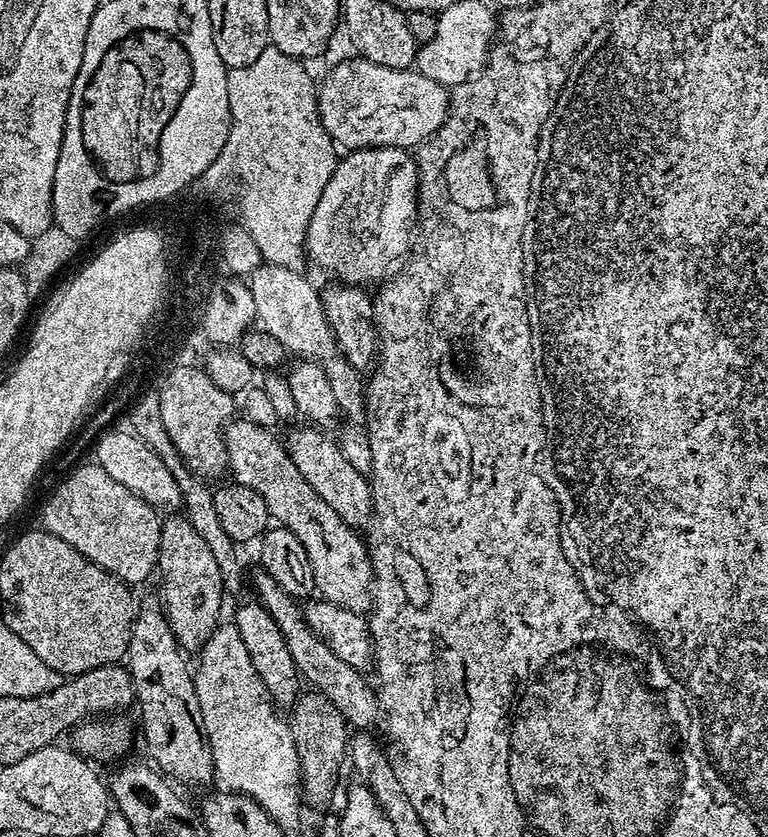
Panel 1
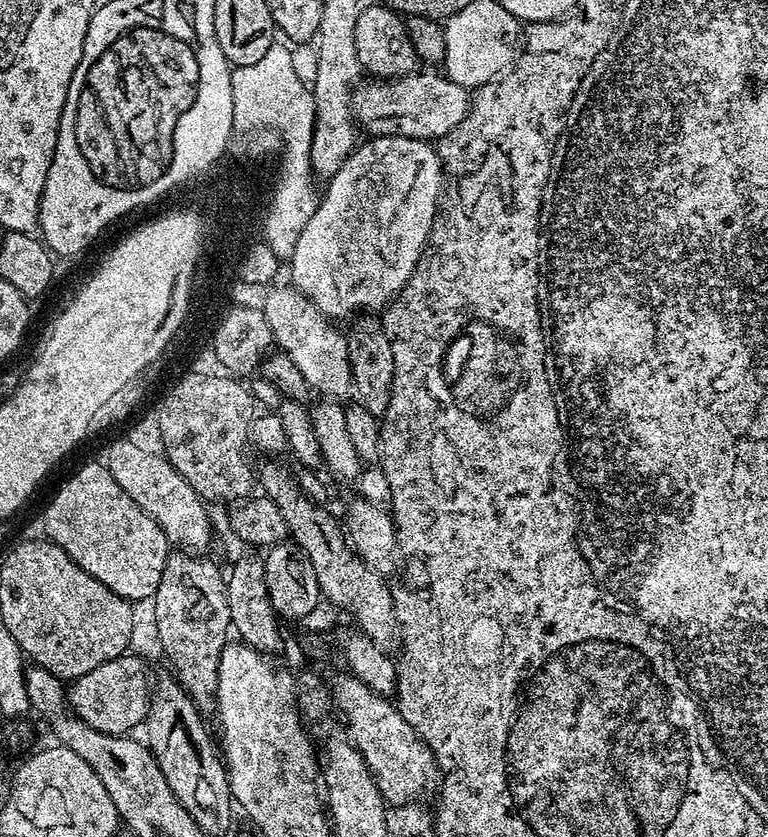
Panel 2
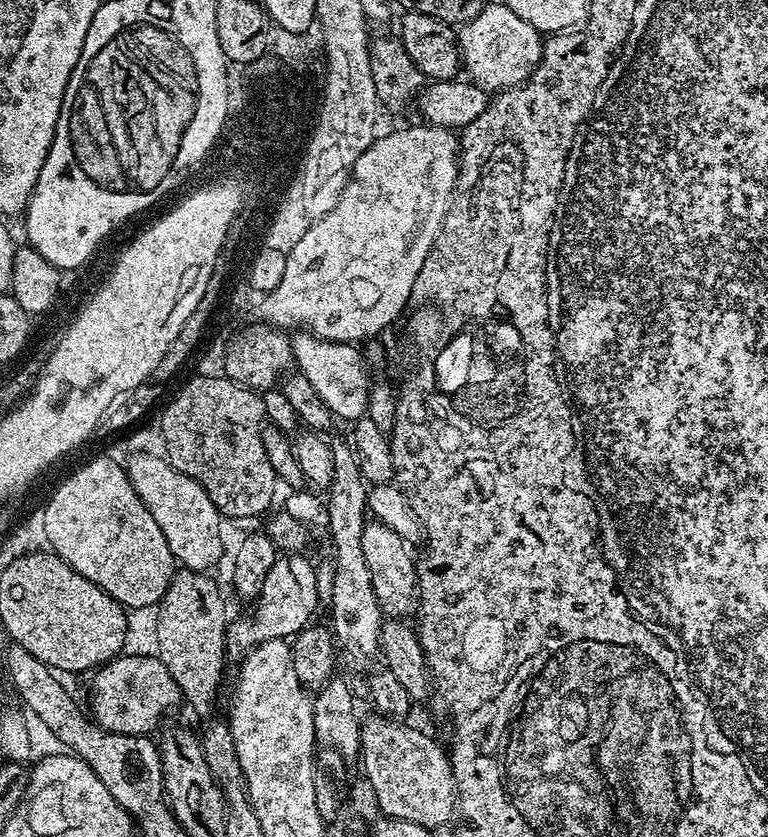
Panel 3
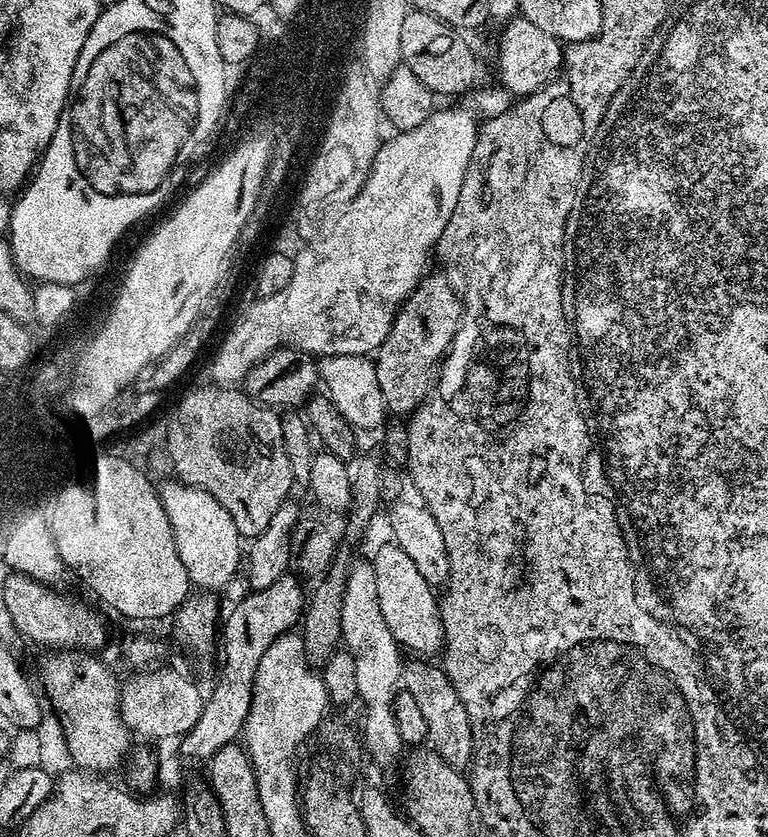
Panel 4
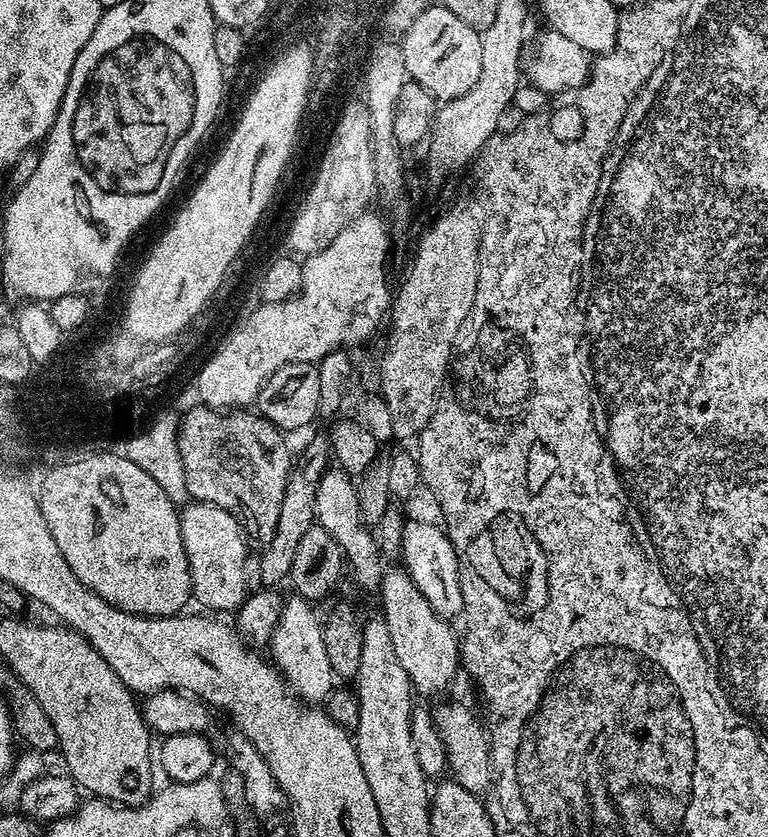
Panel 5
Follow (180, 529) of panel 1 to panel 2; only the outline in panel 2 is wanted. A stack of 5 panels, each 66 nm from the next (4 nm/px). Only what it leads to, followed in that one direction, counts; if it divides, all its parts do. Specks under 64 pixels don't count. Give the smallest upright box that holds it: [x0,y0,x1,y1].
[152,550,230,722]

